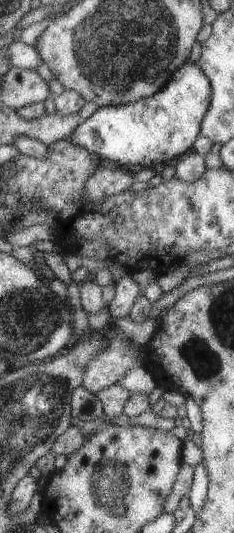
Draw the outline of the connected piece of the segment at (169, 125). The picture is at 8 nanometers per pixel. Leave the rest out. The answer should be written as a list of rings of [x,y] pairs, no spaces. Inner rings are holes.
[[[186,61],[152,95],[117,106],[100,106],[70,132],[74,146],[83,147],[96,158],[117,161],[120,165],[150,165],[171,162],[188,152],[196,135],[211,94],[208,79],[197,64]]]

